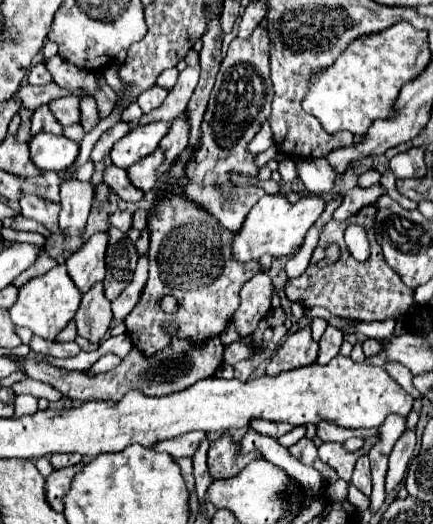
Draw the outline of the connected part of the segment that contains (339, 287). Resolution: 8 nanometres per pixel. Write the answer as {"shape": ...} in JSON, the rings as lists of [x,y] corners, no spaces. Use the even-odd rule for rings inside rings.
{"shape":[[[367,205],[363,207],[357,215],[353,215],[349,219],[349,223],[361,225],[367,231],[369,237],[369,245],[371,245],[371,255],[367,261],[357,261],[345,241],[343,241],[343,233],[347,223],[337,223],[337,221],[329,221],[322,233],[320,234],[317,247],[313,251],[311,263],[307,267],[307,271],[301,277],[289,279],[285,285],[285,293],[289,297],[289,301],[303,301],[305,307],[325,307],[331,311],[331,315],[343,317],[343,319],[351,319],[351,321],[381,321],[381,319],[389,319],[389,317],[403,317],[407,313],[413,311],[415,307],[415,299],[413,299],[413,289],[409,289],[401,277],[397,277],[397,273],[393,273],[393,267],[389,267],[389,263],[383,259],[381,255],[381,247],[377,245],[375,237],[373,237],[373,219],[375,219],[375,207]],[[329,243],[337,243],[341,247],[341,259],[337,265],[327,267],[327,269],[319,269],[317,261],[323,257],[325,247]]]}

